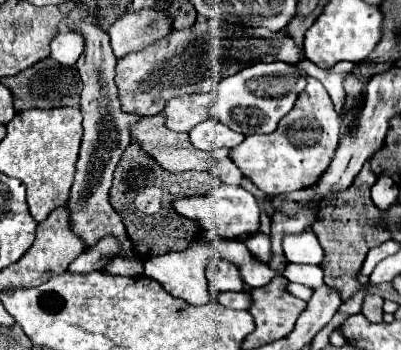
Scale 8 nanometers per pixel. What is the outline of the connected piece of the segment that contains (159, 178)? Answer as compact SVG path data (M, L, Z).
M131 143L115 169L111 205L121 215L127 235L135 243L135 249L139 249L139 255L155 257L169 251L183 251L193 243L193 239L199 239L197 235L203 235L203 229L197 221L187 219L173 209L173 201L193 195L205 195L219 185L221 181L207 171L169 173L161 169L157 161L149 157L137 143Z

